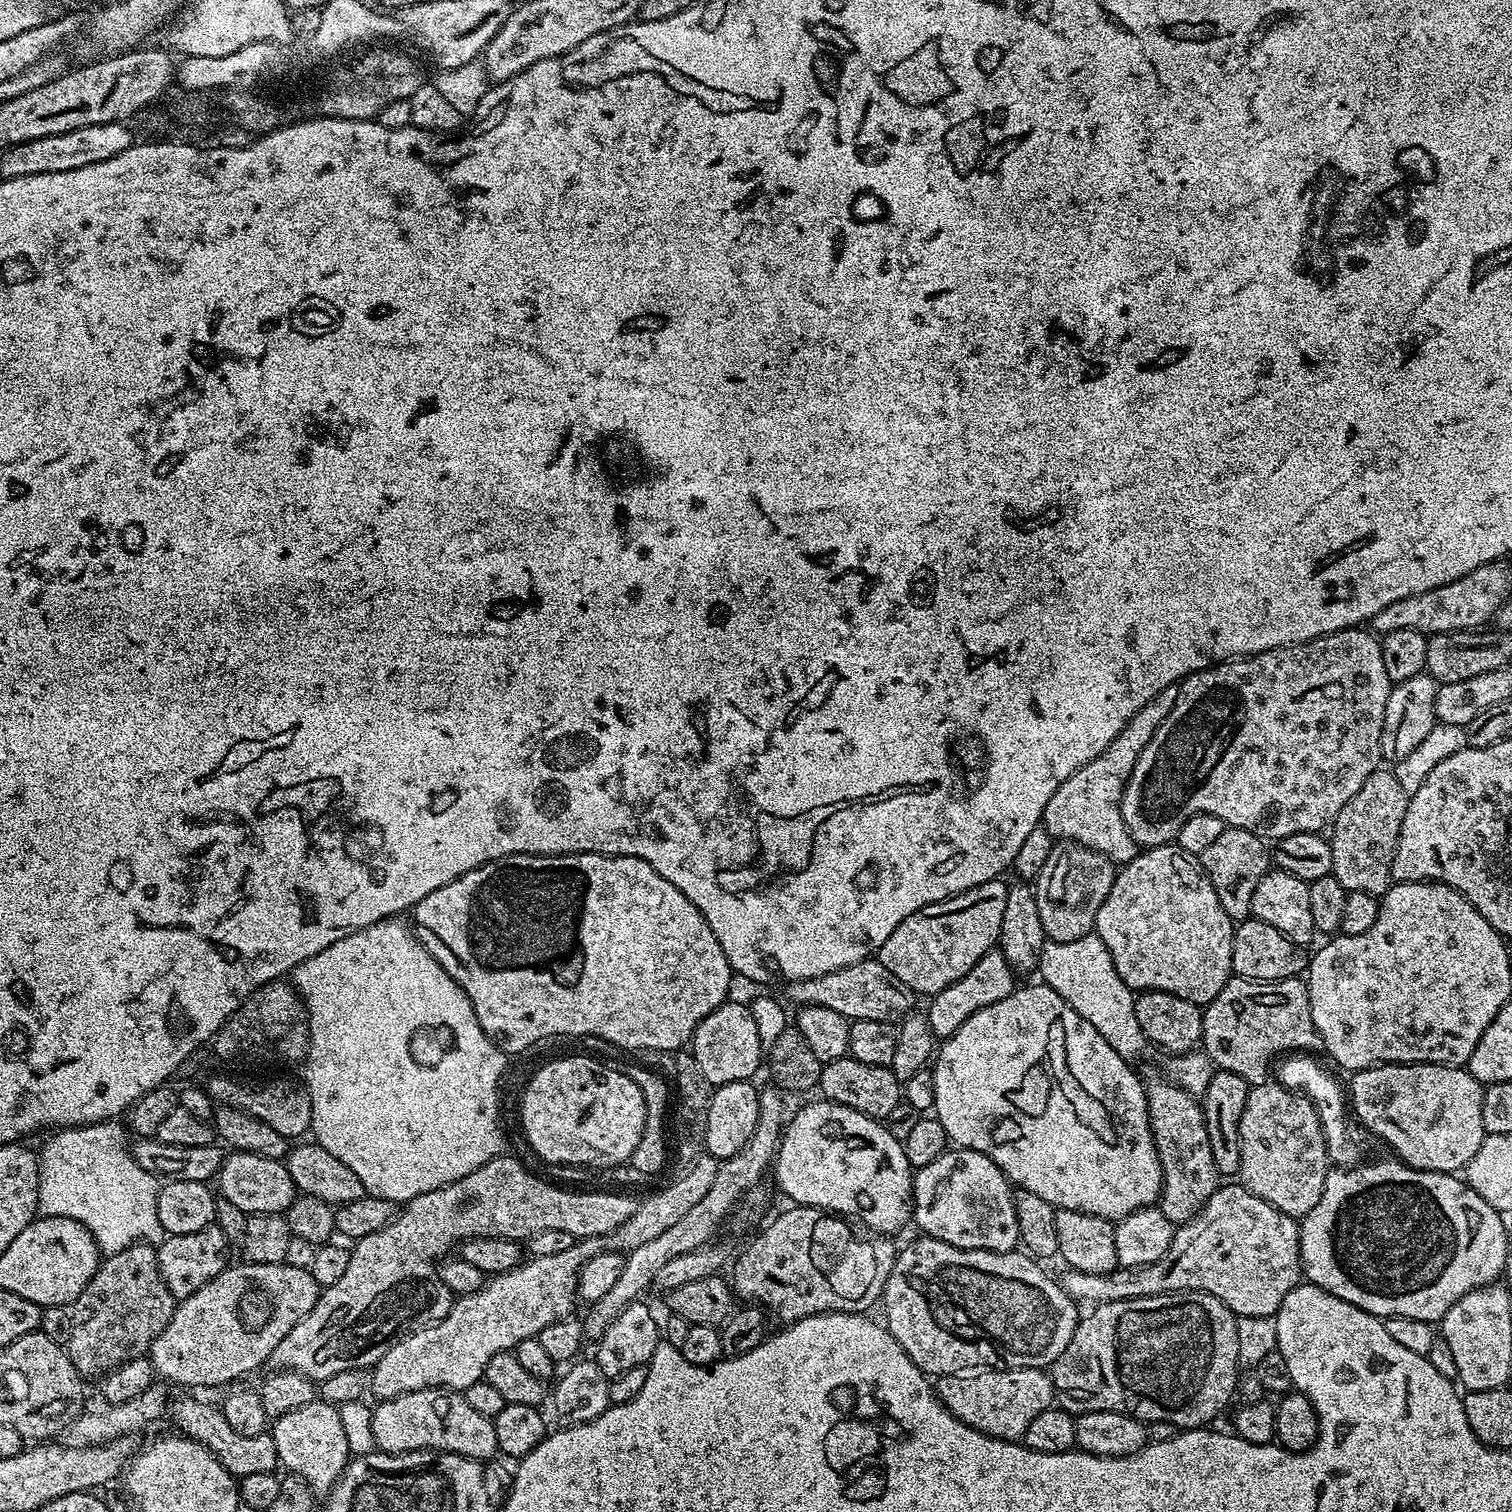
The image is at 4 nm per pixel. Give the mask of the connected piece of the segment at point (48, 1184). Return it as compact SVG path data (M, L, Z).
M113 1118L111 1120L106 1120L102 1124L86 1124L83 1128L66 1128L60 1131L57 1131L55 1134L49 1135L52 1136L48 1141L44 1144L44 1149L39 1149L38 1159L40 1162L40 1193L38 1194L38 1208L41 1213L45 1216L61 1216L62 1218L74 1218L78 1222L82 1222L82 1226L86 1226L86 1230L90 1230L90 1234L96 1240L96 1246L100 1249L101 1253L104 1256L113 1256L114 1254L118 1254L118 1250L126 1250L126 1246L134 1246L135 1244L141 1242L147 1242L153 1246L159 1245L160 1241L164 1239L166 1233L162 1230L162 1222L158 1222L158 1194L160 1193L161 1185L158 1183L157 1177L152 1176L150 1173L147 1173L146 1170L142 1168L135 1161L130 1151L130 1139L128 1140L129 1133L126 1131L124 1133L124 1128L120 1125L121 1121L119 1119Z

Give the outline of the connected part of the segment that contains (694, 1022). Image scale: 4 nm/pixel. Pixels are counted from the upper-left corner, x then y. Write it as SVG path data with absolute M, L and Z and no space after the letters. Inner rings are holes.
M577 852L571 856L504 856L501 860L491 860L466 874L462 874L454 882L434 890L434 894L426 894L426 898L422 898L422 902L416 904L414 915L416 915L414 931L420 944L426 946L426 950L438 962L438 966L442 966L442 970L446 970L446 974L450 974L450 978L454 978L454 982L458 982L458 986L462 986L466 998L470 998L470 1002L474 1006L474 1014L478 1018L482 1030L505 1054L524 1052L531 1044L536 1044L539 1040L546 1039L547 1036L597 1036L598 1039L609 1040L610 1043L617 1044L620 1048L645 1048L648 1052L669 1052L672 1054L683 1049L691 1041L694 1030L702 1022L702 1018L706 1018L706 1014L710 1014L719 1004L725 1003L729 999L728 987L731 986L732 980L734 981L730 962L726 958L714 930L708 925L703 914L693 906L690 898L686 898L686 894L682 894L682 890L678 890L673 884L666 882L666 878L662 878L662 874L658 874L658 870L654 870L645 860L639 860L636 856L603 856L597 852Z

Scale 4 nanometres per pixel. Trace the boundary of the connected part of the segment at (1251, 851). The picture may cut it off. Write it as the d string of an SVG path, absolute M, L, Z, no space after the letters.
M1225 827L1221 836L1199 858L1214 886L1214 894L1218 894L1218 902L1222 902L1222 910L1226 910L1233 922L1249 919L1254 890L1258 890L1258 882L1270 871L1269 845L1250 834L1250 830Z

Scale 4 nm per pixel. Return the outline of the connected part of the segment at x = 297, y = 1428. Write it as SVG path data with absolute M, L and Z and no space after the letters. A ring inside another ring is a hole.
M317 1398L306 1406L298 1406L298 1410L290 1410L271 1421L270 1435L274 1450L278 1450L279 1463L283 1467L285 1464L291 1475L300 1476L312 1487L313 1493L327 1494L332 1491L350 1459L337 1405Z

